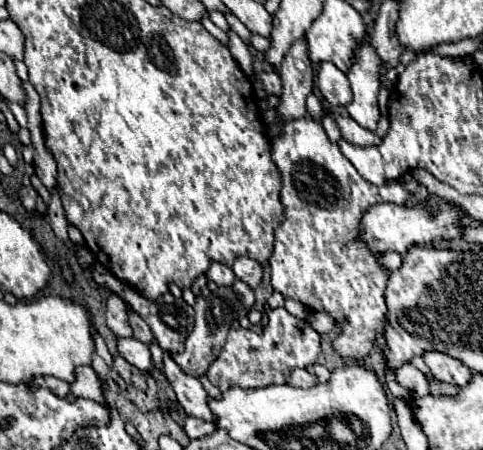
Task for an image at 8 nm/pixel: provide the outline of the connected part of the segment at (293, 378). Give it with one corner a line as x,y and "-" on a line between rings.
296,368
292,374
290,374
290,384
292,386
300,386
300,388
310,388
310,386
316,386
318,384
318,378
308,372
308,370
300,370

